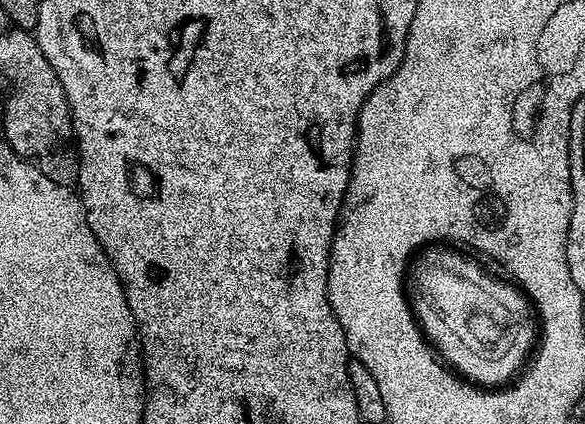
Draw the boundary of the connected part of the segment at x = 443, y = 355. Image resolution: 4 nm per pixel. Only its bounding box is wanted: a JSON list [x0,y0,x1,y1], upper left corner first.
[401,241,545,397]

